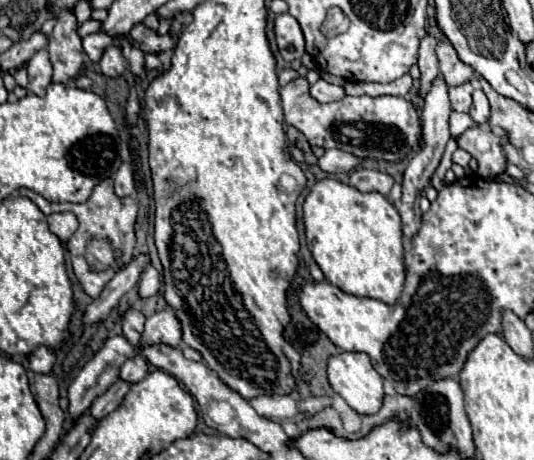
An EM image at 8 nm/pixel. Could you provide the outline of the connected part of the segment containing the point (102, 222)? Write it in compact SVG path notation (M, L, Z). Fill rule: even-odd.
M105 178L103 182L99 182L99 186L95 186L95 190L91 192L89 200L81 204L74 203L61 203L61 202L49 202L45 200L41 194L33 192L33 190L22 188L19 190L21 196L29 198L31 202L35 202L39 206L39 210L43 214L53 214L53 212L73 212L79 220L79 228L77 232L69 238L67 242L67 248L71 252L71 262L73 262L73 272L77 276L77 280L81 282L81 286L85 288L85 292L91 296L91 298L99 298L99 294L103 292L103 286L107 286L107 282L115 276L115 272L125 266L129 262L129 258L133 256L133 246L135 246L135 218L137 218L137 202L133 198L119 198L115 192L113 192L113 180L111 178ZM95 238L105 238L109 240L111 248L115 250L115 264L117 266L111 266L103 272L95 272L95 270L89 270L87 264L85 264L85 248L87 248L87 242L95 240Z

